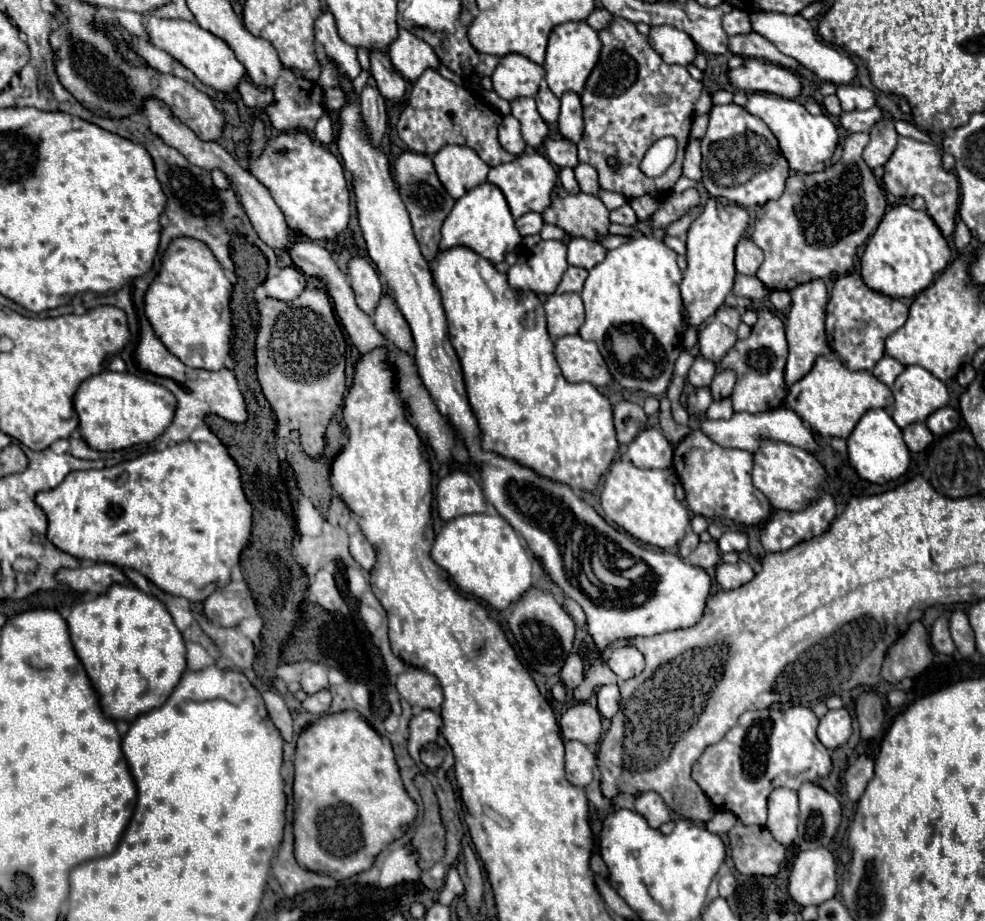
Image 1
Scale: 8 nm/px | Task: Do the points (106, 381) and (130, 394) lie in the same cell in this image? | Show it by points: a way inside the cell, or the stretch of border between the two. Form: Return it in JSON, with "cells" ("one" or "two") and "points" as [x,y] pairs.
{"cells":"one","points":[[129,385]]}

